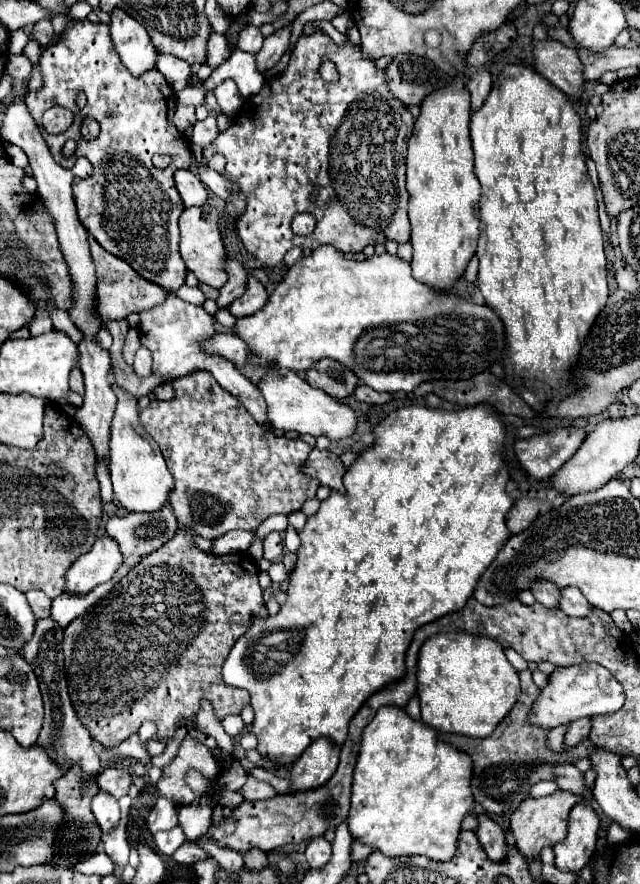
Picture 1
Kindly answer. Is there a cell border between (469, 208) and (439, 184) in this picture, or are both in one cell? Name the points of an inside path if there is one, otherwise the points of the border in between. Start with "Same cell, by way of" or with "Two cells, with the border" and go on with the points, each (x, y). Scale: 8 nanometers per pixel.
Same cell, by way of (451, 195)

